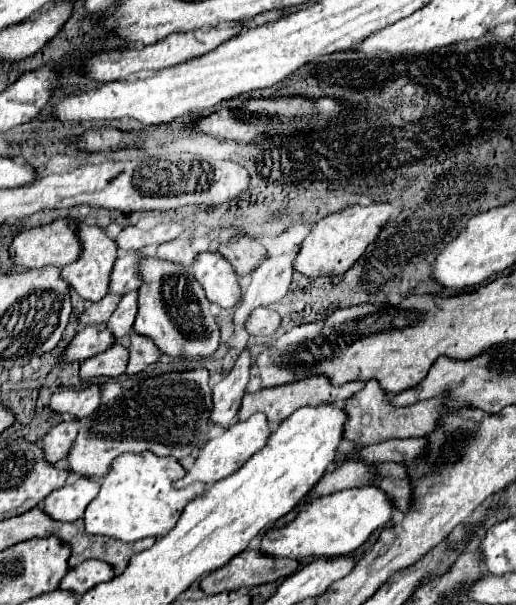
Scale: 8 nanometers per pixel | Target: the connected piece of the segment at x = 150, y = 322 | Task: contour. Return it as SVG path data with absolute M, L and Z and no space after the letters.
M141 257L139 277L143 283L137 289L139 309L133 325L135 333L151 337L159 351L171 357L207 357L215 353L219 347L219 327L215 323L215 315L209 311L205 291L191 275L191 269L157 257Z

